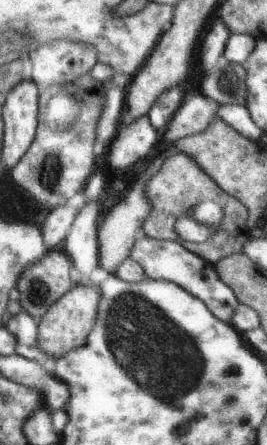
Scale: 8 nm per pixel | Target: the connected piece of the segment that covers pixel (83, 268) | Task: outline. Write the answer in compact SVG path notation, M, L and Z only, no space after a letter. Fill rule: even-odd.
M84 204L75 218L63 248L80 272L77 287L95 287L91 274L100 266L99 204Z

